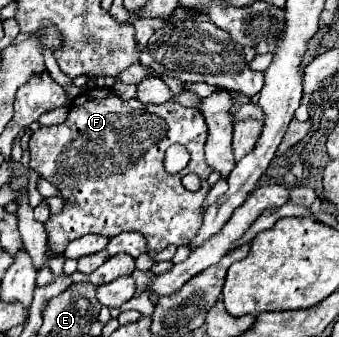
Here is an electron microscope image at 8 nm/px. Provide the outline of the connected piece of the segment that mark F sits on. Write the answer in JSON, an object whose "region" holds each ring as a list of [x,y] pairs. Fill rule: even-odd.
{"region":[[[108,87],[88,89],[78,95],[68,111],[68,119],[60,125],[40,127],[30,139],[30,167],[62,191],[66,207],[60,215],[52,215],[46,221],[48,243],[56,255],[62,255],[72,239],[86,233],[98,233],[104,237],[114,237],[122,231],[138,231],[148,241],[148,253],[160,253],[170,243],[186,245],[192,241],[202,227],[202,203],[210,185],[206,183],[212,169],[204,161],[204,143],[208,137],[208,125],[198,109],[182,107],[176,101],[166,101],[162,105],[144,105],[138,99],[122,99]],[[180,143],[192,155],[192,161],[180,173],[168,173],[164,169],[166,149]],[[186,173],[196,173],[202,181],[198,191],[188,191],[180,179]]]}

